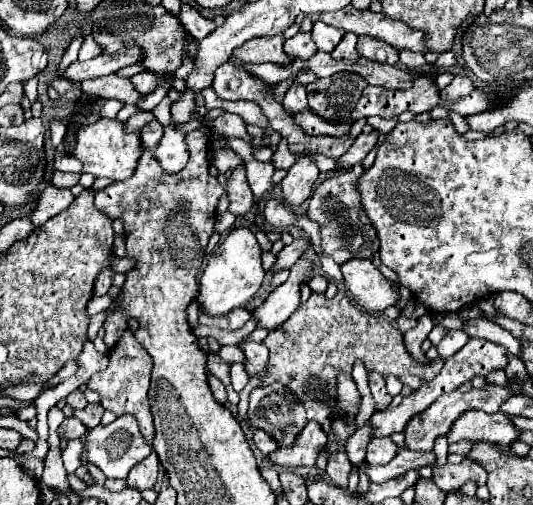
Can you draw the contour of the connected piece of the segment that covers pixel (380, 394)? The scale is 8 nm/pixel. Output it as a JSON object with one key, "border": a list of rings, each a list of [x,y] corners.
{"border":[[[370,373],[368,379],[370,379],[372,397],[374,397],[374,401],[376,401],[376,409],[378,409],[378,411],[384,411],[384,409],[390,405],[390,401],[392,401],[392,395],[388,395],[388,391],[386,391],[384,377],[380,377],[380,373]]]}

